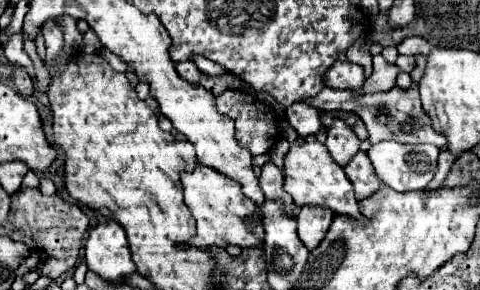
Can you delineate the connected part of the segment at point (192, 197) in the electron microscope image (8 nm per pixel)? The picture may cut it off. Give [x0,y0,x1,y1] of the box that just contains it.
[182,165,262,249]

